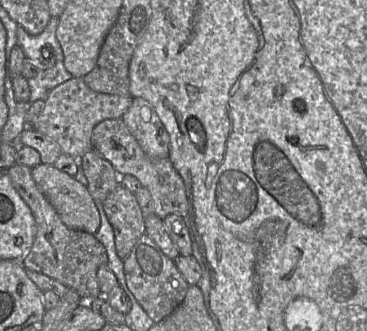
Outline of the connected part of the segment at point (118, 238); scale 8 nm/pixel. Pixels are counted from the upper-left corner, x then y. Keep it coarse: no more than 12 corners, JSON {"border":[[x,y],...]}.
{"border":[[119,183],[103,209],[124,260],[145,234],[135,195]]}

